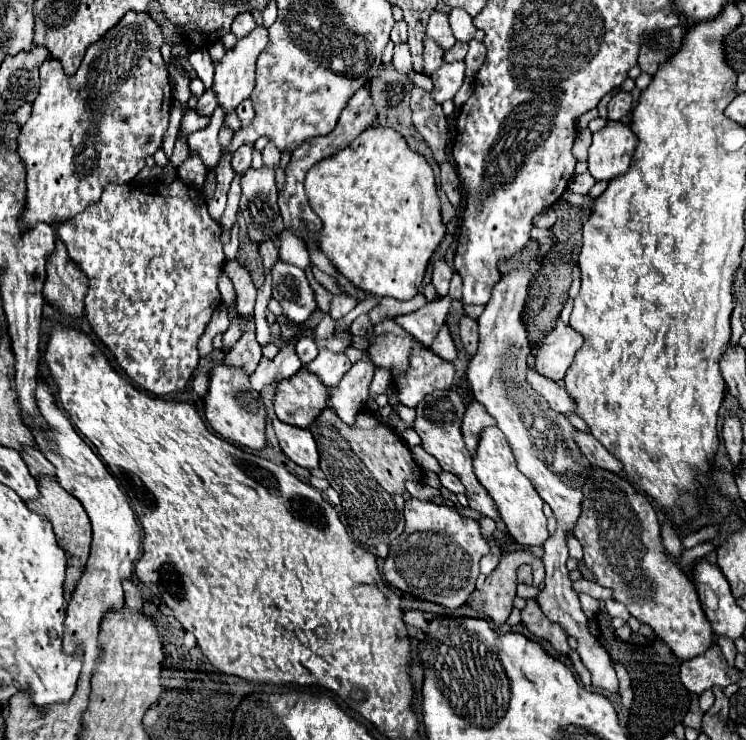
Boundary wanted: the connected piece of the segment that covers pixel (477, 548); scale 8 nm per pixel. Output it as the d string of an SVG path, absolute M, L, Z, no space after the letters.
M420 499L406 501L404 519L404 533L390 543L390 553L384 559L384 581L416 599L438 603L450 611L458 609L474 591L480 575L478 563L490 551L480 535L480 525L450 507Z

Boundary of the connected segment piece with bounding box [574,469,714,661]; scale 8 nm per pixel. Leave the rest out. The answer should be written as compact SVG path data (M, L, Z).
M594 469L582 491L582 515L574 537L580 541L584 563L596 575L598 585L612 589L614 599L624 603L640 623L650 625L678 659L686 661L706 653L714 643L714 633L702 613L694 583L670 561L660 541L660 525L648 499L626 479L602 469Z

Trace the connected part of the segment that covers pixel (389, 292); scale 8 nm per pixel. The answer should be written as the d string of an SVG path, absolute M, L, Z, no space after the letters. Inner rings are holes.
M372 127L360 133L342 153L320 161L306 175L306 195L310 207L322 219L322 253L334 267L358 289L376 297L412 299L424 279L428 261L446 235L440 215L440 197L436 193L434 173L428 161L412 151L406 139L390 127Z

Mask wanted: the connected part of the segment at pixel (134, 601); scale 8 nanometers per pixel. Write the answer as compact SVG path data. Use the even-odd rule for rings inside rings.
M130 579L124 581L124 599L126 599L126 607L128 609L142 609L140 591L138 591L138 587Z

